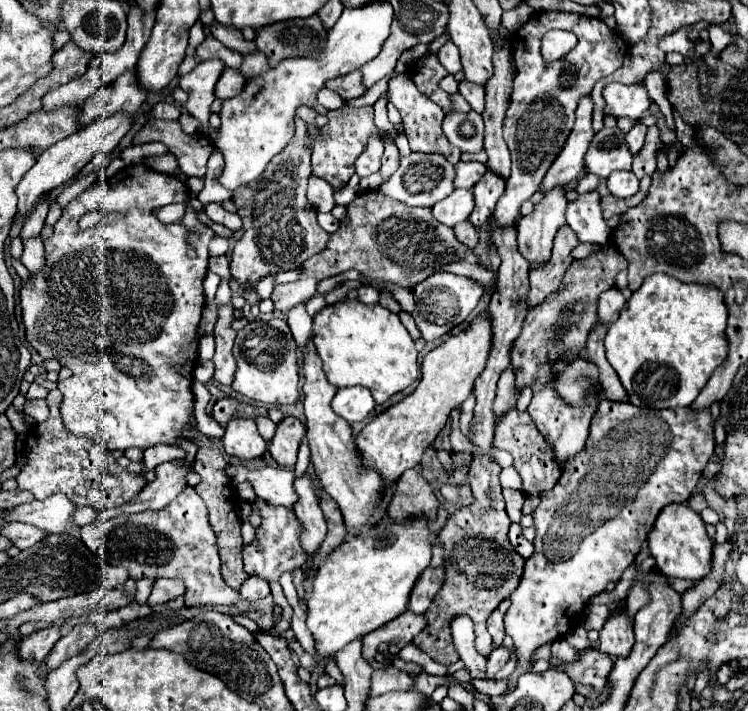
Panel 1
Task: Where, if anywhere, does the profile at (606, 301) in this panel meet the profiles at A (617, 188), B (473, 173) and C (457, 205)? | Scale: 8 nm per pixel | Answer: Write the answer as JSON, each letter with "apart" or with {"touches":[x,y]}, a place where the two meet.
{"A":"apart","B":"apart","C":"apart"}

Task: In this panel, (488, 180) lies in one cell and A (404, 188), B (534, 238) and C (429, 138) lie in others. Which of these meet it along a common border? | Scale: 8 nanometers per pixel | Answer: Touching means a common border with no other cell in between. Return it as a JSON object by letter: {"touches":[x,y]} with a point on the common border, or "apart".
{"A":"apart","B":"apart","C":"apart"}

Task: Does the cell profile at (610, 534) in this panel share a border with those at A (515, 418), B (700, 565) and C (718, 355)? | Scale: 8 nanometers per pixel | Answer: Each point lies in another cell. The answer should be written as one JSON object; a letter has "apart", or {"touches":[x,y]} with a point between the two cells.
{"A":{"touches":[554,484]},"B":{"touches":[658,514]},"C":{"touches":[656,408]}}

